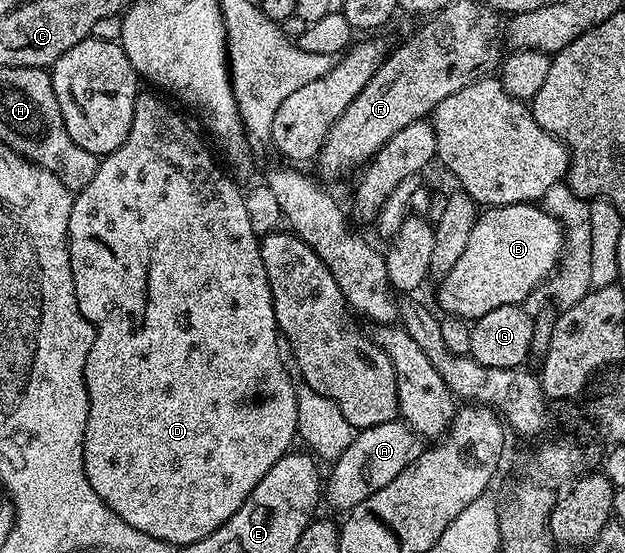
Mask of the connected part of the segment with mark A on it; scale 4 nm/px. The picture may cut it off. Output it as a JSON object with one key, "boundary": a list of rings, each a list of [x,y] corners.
{"boundary":[[[395,419],[376,427],[355,432],[354,442],[343,453],[333,458],[330,478],[324,481],[324,501],[334,509],[349,511],[368,495],[388,487],[404,467],[416,460],[420,452],[420,438],[405,421]]]}

